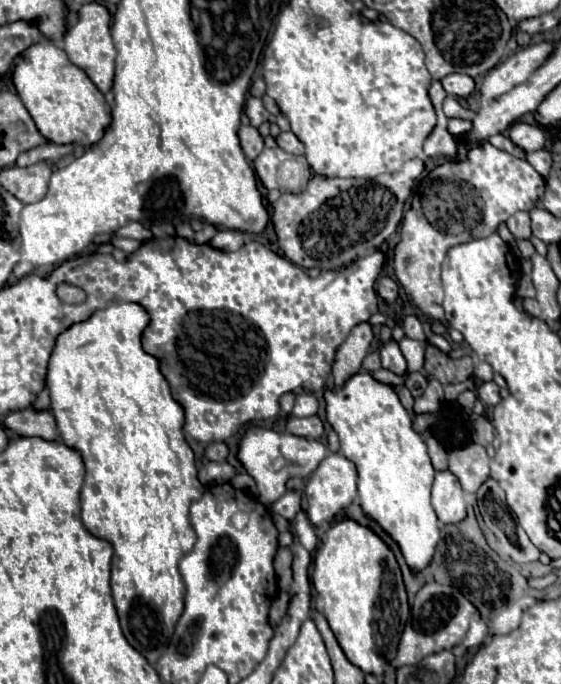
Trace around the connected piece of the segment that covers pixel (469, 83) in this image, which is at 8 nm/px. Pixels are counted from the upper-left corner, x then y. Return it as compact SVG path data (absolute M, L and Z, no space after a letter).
M461 73L447 75L445 79L441 79L441 85L447 91L447 95L453 95L453 97L467 97L473 93L473 87L475 87L473 79L469 75L461 75Z

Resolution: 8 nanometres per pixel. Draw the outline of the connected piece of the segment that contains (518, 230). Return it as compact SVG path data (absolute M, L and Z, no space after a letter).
M519 211L515 215L511 215L507 219L507 227L509 231L517 237L517 239L529 239L531 237L531 227L529 227L529 215Z

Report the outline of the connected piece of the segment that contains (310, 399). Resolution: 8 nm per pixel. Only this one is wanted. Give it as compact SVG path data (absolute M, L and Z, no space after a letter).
M303 393L301 397L297 397L295 407L293 407L293 415L295 417L307 417L307 415L315 415L317 413L317 399L309 393Z

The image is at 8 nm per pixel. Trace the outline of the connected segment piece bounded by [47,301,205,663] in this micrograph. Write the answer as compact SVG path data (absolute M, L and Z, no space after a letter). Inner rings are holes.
M117 301L107 303L107 307L95 311L89 319L73 323L61 331L55 341L47 367L47 385L63 443L81 451L85 461L81 519L93 535L105 537L115 549L111 563L111 589L121 629L127 641L155 663L163 655L171 637L171 625L167 625L165 611L161 609L165 593L171 599L171 615L180 617L183 613L185 589L179 573L179 559L187 555L197 541L189 523L189 505L203 495L205 487L197 475L195 453L183 435L185 409L173 399L169 383L165 383L165 375L161 375L159 359L143 349L141 339L145 327L149 327L149 313L145 307L139 303ZM167 583L171 583L171 593L165 589Z

